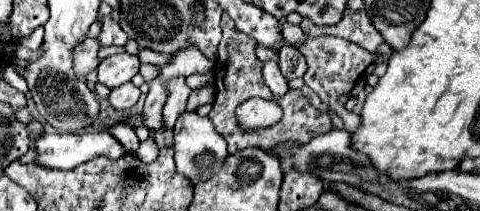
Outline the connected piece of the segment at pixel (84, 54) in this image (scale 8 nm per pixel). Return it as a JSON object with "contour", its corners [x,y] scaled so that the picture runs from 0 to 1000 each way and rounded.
{"contour":[[[175,185],[171,204],[163,204],[163,223],[154,223],[150,251],[150,299],[154,299],[154,346],[158,365],[179,365],[183,346],[200,336],[204,318],[204,232],[208,204],[204,185]]]}

